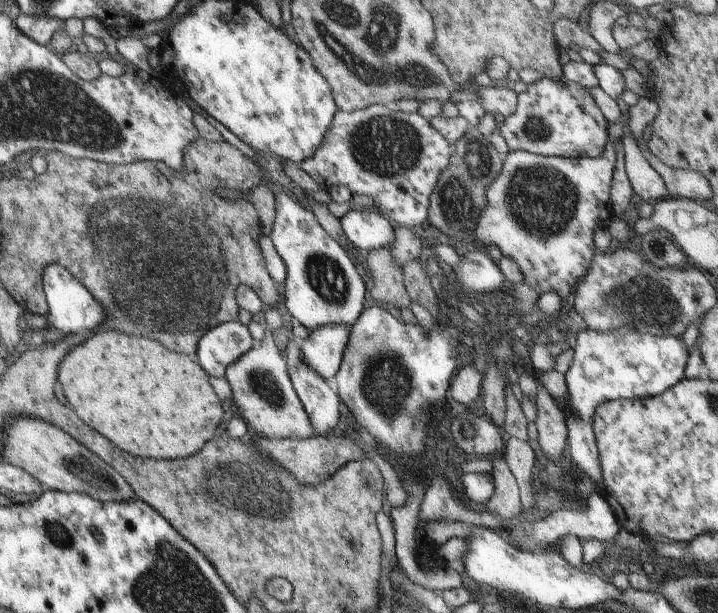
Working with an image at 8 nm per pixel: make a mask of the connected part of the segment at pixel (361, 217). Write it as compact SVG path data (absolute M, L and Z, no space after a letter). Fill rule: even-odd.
M352 209L339 221L349 242L365 254L380 248L392 248L399 241L394 228L376 210Z

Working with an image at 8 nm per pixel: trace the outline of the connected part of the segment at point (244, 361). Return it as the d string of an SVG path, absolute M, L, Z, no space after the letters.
M275 308L265 309L267 328L262 342L243 354L234 364L228 366L225 378L232 390L232 401L236 403L240 418L248 424L250 433L266 438L307 439L314 435L312 418L306 412L304 402L298 396L288 374L286 356L274 342L273 331L283 332L283 320Z

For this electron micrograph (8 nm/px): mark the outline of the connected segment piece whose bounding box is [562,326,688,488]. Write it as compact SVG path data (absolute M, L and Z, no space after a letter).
M616 328L610 332L596 332L596 330L582 330L576 334L577 342L574 348L574 359L570 368L565 373L566 388L568 388L568 412L562 410L566 417L570 431L570 458L576 465L576 468L592 480L593 488L596 484L602 482L602 470L600 470L600 461L598 460L598 447L596 434L593 432L594 414L606 404L608 400L634 400L641 398L658 397L665 393L672 386L678 384L686 374L686 364L688 364L688 348L684 344L681 336L654 336L654 331L648 331L646 334L640 334L632 328Z

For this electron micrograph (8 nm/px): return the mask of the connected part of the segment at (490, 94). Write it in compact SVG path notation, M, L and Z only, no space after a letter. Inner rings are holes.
M501 83L496 87L482 87L478 92L478 102L485 112L500 116L510 116L517 109L517 94L511 84Z

